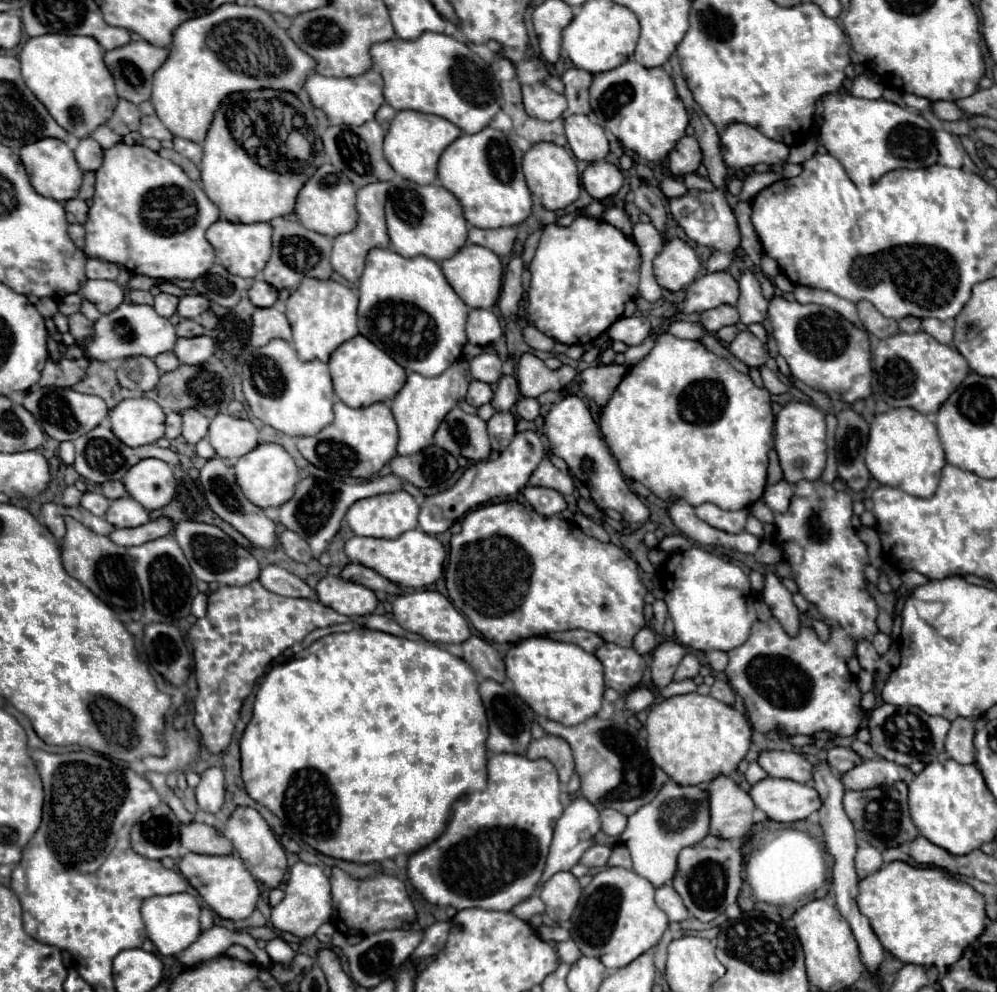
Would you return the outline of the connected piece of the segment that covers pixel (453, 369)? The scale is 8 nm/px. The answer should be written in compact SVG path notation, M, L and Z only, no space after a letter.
M457 359L445 373L437 377L421 377L419 373L411 373L403 385L403 389L393 397L391 411L395 415L399 427L399 455L413 455L433 443L433 435L445 415L465 397L469 387L469 363L465 359Z

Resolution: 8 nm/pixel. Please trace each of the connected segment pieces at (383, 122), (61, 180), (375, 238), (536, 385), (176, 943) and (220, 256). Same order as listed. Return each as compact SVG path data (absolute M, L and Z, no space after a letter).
M385 103L385 105L381 105L381 109L375 113L375 121L377 121L383 129L387 129L389 123L391 123L391 119L395 117L395 113L397 113L397 111L395 111L391 105Z
M41 139L35 141L33 145L23 145L19 149L19 157L25 165L25 171L29 175L29 181L33 185L33 189L43 195L43 197L51 197L59 203L65 203L69 199L77 197L77 191L81 187L81 179L83 179L83 171L79 169L73 151L57 139Z
M377 181L373 185L365 185L357 191L357 225L353 231L349 233L343 233L343 235L337 235L335 241L333 241L333 253L331 253L331 265L333 269L343 275L345 279L349 281L357 281L363 273L363 265L365 265L365 257L369 253L369 249L373 247L381 247L381 249L387 249L389 247L389 235L387 235L387 227L385 227L385 213L383 213L383 207L385 207L385 197L387 197L387 189L389 189L389 183L387 181Z
M523 353L517 365L517 383L523 397L539 397L545 391L559 391L575 377L575 369L561 365L551 371L533 353Z
M175 893L165 897L149 897L143 901L141 915L147 927L149 939L155 943L161 955L177 955L185 951L191 943L197 941L201 927L199 927L199 901L189 893Z
M219 219L207 229L207 241L213 245L213 249L217 253L217 263L221 263L229 273L253 279L269 261L271 225L263 223L263 221L245 225L245 223L231 223L227 219Z

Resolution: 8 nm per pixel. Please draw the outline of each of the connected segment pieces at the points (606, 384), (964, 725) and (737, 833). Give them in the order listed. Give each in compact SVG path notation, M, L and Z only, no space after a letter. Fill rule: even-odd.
M617 363L589 367L581 373L581 391L603 409L613 395L613 389L617 389L617 385L621 383L625 371L627 367Z
M957 717L951 723L951 731L947 735L947 755L955 759L957 763L973 763L973 735L975 735L975 723L965 717Z
M727 775L715 777L709 787L709 833L721 839L743 841L753 827L753 799Z

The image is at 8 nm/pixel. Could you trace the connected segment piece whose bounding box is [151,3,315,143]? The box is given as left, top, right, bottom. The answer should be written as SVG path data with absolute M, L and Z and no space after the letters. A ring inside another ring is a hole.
M225 3L213 13L189 19L173 31L173 41L169 45L169 57L153 75L153 93L151 103L155 115L161 123L175 135L189 141L203 141L205 133L213 121L213 113L219 103L233 91L253 91L253 89L281 89L297 93L303 87L303 81L313 71L315 61L301 51L289 33L281 29L267 11L259 7L241 7L237 3Z

